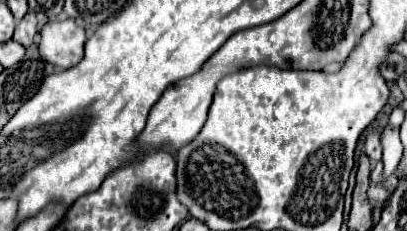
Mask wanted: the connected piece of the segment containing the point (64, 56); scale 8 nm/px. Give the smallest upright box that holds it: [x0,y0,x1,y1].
[39,21,85,69]

